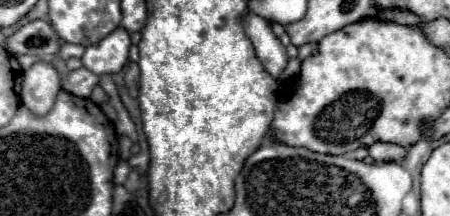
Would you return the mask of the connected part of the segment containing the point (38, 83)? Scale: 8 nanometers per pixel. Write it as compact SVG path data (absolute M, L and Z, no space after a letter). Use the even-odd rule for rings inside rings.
M37 61L27 71L23 71L21 103L27 105L33 113L47 113L53 107L53 101L57 99L59 91L61 75L51 63Z

